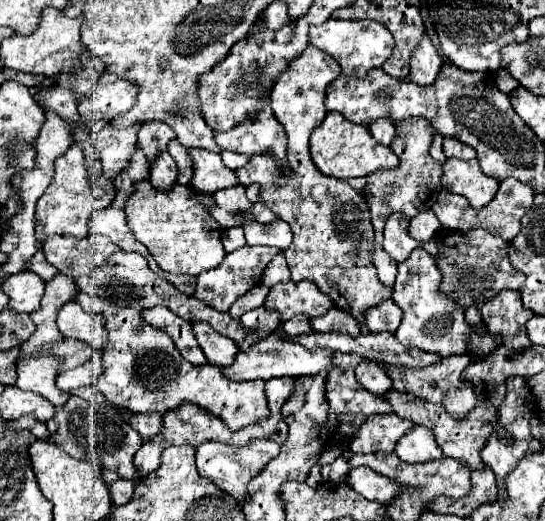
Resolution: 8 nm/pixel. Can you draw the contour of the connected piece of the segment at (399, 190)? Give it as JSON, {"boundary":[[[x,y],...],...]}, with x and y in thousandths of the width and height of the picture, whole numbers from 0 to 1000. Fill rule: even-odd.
{"boundary":[[[745,228],[727,236],[730,248],[730,267],[723,271],[723,294],[734,305],[734,321],[730,324],[716,324],[708,332],[683,332],[679,340],[672,340],[672,386],[679,393],[679,420],[690,443],[690,482],[686,482],[686,509],[694,516],[694,532],[708,551],[723,547],[727,536],[727,501],[701,478],[701,440],[708,428],[708,417],[716,417],[716,409],[738,409],[749,420],[760,420],[767,409],[785,405],[793,397],[793,390],[800,386],[804,370],[811,367],[807,355],[807,340],[811,340],[811,317],[800,313],[789,301],[789,278],[793,278],[793,259],[796,248],[789,244],[789,236],[782,228]]]}

